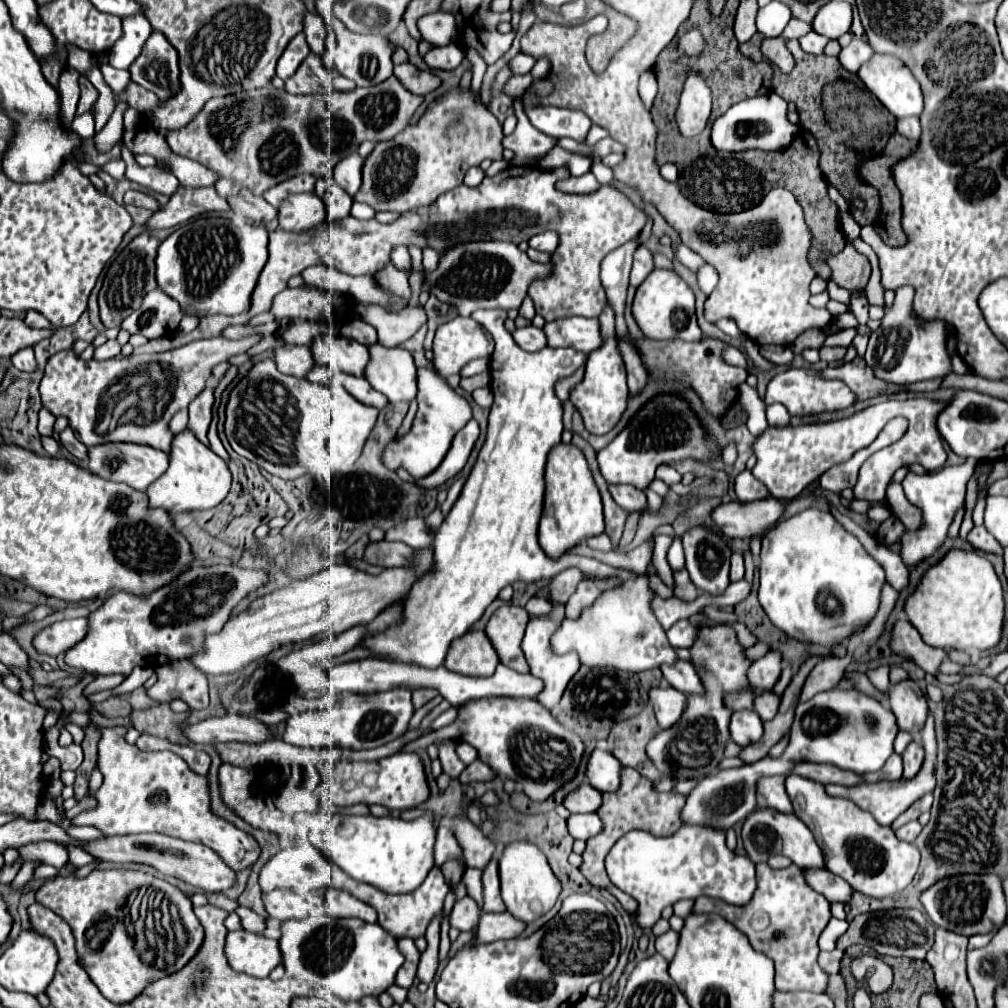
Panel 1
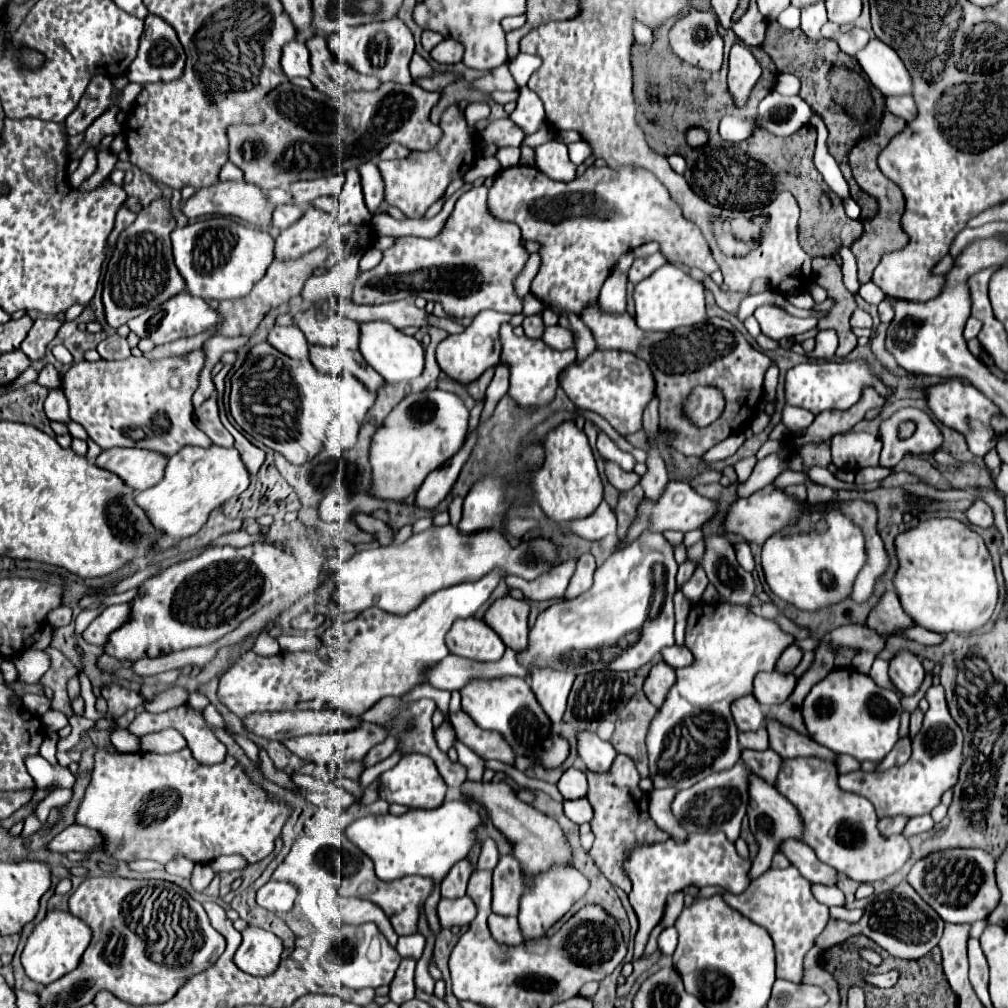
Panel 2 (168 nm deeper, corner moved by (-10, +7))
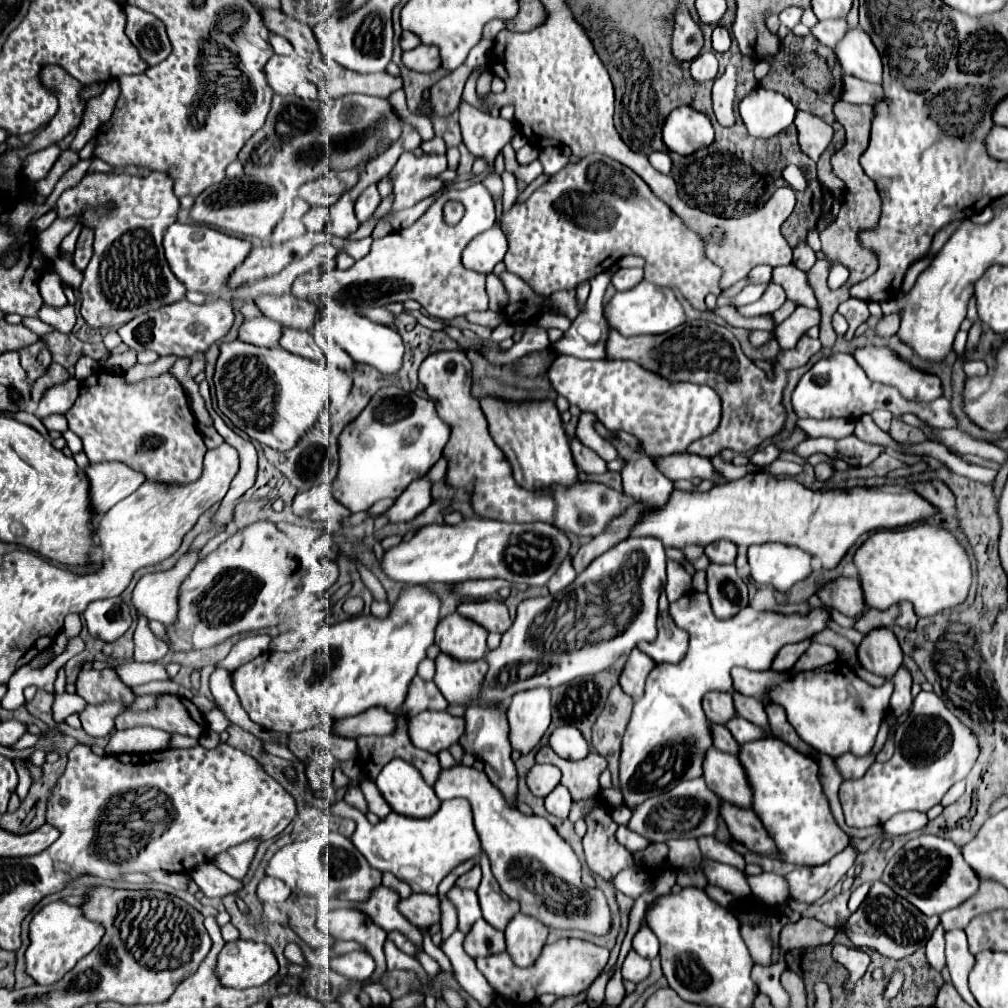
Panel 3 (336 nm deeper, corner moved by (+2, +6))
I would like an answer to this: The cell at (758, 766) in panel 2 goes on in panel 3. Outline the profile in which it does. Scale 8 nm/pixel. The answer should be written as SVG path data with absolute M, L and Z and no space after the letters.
M713 724L713 728L715 728L715 748L721 750L721 752L737 756L741 746L735 742L735 738L731 736L731 732L725 726L719 726L719 724Z

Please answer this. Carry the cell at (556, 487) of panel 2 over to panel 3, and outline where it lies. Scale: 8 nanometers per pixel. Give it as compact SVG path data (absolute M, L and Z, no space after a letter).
M481 398L481 408L489 422L489 432L495 444L505 454L513 468L513 478L521 488L539 490L549 484L571 488L579 482L577 466L571 456L571 446L561 422L561 416L551 400L509 404L493 398Z

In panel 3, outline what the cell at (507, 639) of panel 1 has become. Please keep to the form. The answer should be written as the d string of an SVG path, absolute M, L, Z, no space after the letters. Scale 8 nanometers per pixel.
M479 600L479 602L463 602L457 612L479 626L483 626L487 632L499 632L505 634L511 628L509 610L501 600Z

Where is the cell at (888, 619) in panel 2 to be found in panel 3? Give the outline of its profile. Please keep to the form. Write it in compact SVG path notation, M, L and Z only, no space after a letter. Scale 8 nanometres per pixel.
M839 578L837 582L827 584L817 594L825 604L837 608L841 614L849 618L857 618L869 612L869 606L863 598L863 588L855 578Z

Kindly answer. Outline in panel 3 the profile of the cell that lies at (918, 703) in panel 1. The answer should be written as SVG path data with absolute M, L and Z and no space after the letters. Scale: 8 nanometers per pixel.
M879 628L871 636L865 636L857 656L865 670L885 680L893 680L897 670L903 666L903 650L891 630Z

